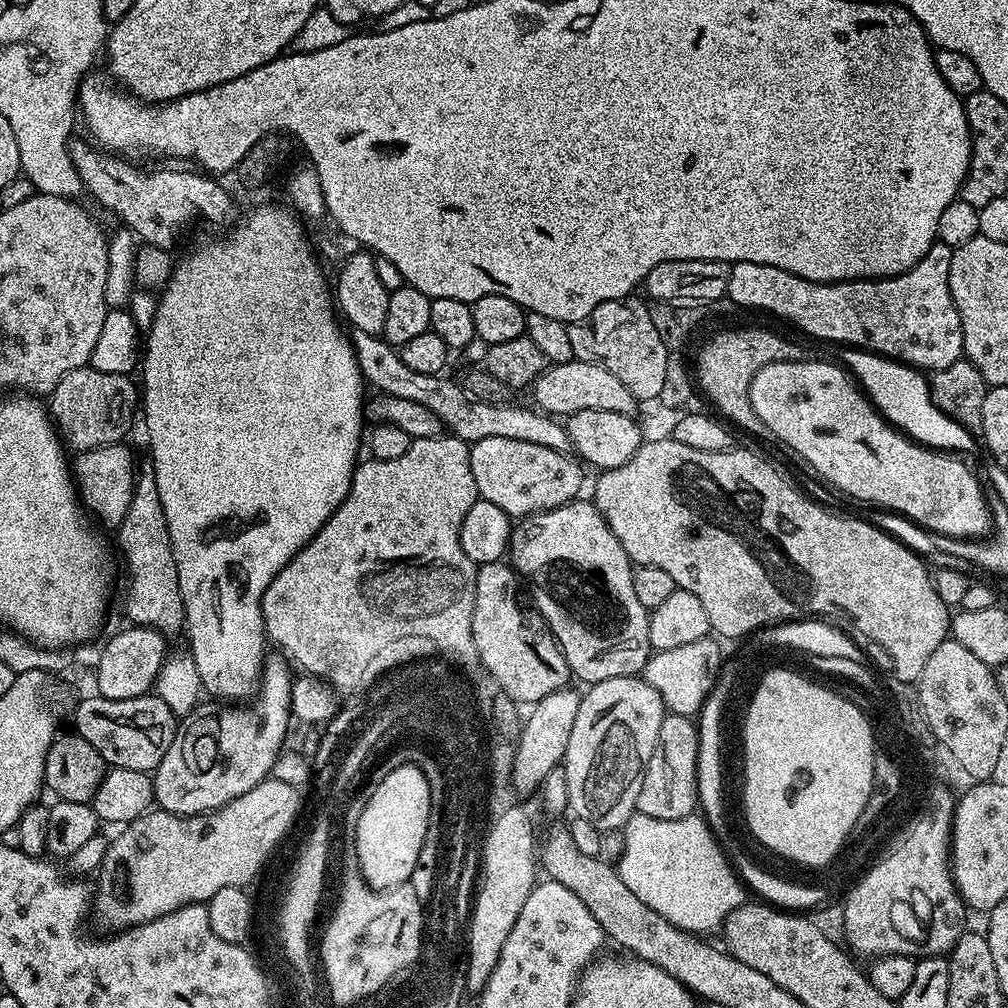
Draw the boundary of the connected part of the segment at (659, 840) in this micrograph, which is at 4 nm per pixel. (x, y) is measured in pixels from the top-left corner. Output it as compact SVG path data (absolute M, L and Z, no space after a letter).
M633 812L622 829L624 849L620 852L618 871L626 887L650 910L654 910L691 934L706 934L721 927L724 919L739 904L745 903L745 889L726 875L718 854L710 846L708 833L693 820L650 818Z

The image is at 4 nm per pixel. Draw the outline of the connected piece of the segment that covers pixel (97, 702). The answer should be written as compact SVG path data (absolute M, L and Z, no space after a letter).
M91 694L75 705L75 716L75 735L86 738L86 742L102 754L105 765L149 774L155 773L162 758L166 758L166 750L170 750L170 742L174 742L178 727L176 713L155 694L115 700Z

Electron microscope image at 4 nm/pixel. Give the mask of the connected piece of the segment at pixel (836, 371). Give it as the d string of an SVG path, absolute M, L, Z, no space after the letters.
M805 358L803 360L774 362L773 364L762 366L762 370L758 370L758 374L754 374L754 378L750 382L750 402L754 406L754 414L758 414L758 418L762 418L762 422L766 422L769 433L773 437L776 435L790 451L797 452L826 483L833 484L838 491L845 492L846 495L853 496L856 500L865 500L868 504L877 504L874 505L877 509L905 516L929 533L939 533L944 538L980 538L984 536L982 535L984 531L989 531L989 507L985 501L984 490L981 487L977 473L973 469L971 472L963 464L963 459L957 458L952 454L945 454L943 451L929 450L923 444L909 438L904 432L894 428L881 416L876 406L858 387L857 381L839 363L827 364L824 360Z

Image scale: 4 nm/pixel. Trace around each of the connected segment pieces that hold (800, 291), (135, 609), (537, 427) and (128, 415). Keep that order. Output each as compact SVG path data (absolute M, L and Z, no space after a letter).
M937 242L930 246L926 255L917 262L908 272L897 276L886 276L883 280L844 280L841 284L819 284L810 282L806 278L798 278L786 270L778 270L778 266L762 266L758 262L738 262L731 265L728 270L728 294L727 299L733 300L740 308L757 308L760 312L769 312L772 316L781 316L789 320L796 328L801 328L808 336L817 336L820 340L833 340L841 346L855 346L857 349L864 349L866 352L873 352L879 356L891 357L902 364L911 365L914 369L923 370L931 374L938 370L946 370L950 362L961 359L964 356L964 343L962 342L962 322L958 318L958 310L954 306L954 298L950 294L950 258L952 257L953 245Z
M144 470L136 477L136 489L130 502L130 510L126 510L124 520L118 526L120 532L120 552L124 555L124 568L128 571L128 581L124 584L124 612L129 616L133 625L144 625L150 628L156 628L163 634L181 631L184 628L184 603L182 602L182 590L178 586L178 570L174 562L174 550L170 546L170 530L166 530L166 514L162 514L162 498L158 498L158 486L154 482L154 474L151 470Z
M353 331L350 336L352 349L358 358L360 373L369 385L376 387L377 393L406 398L406 402L419 402L426 406L439 420L445 429L459 440L475 442L482 438L514 438L514 442L534 442L534 446L546 446L546 450L558 450L568 454L572 452L572 443L567 427L557 417L549 416L535 407L523 408L517 402L492 405L468 395L459 383L447 380L447 375L418 374L402 362L399 351L387 340L374 334L362 334Z
M91 366L70 370L54 386L50 394L50 415L58 435L73 453L89 452L107 444L119 444L125 439L132 419L137 419L140 406L138 384L131 375L106 373Z

